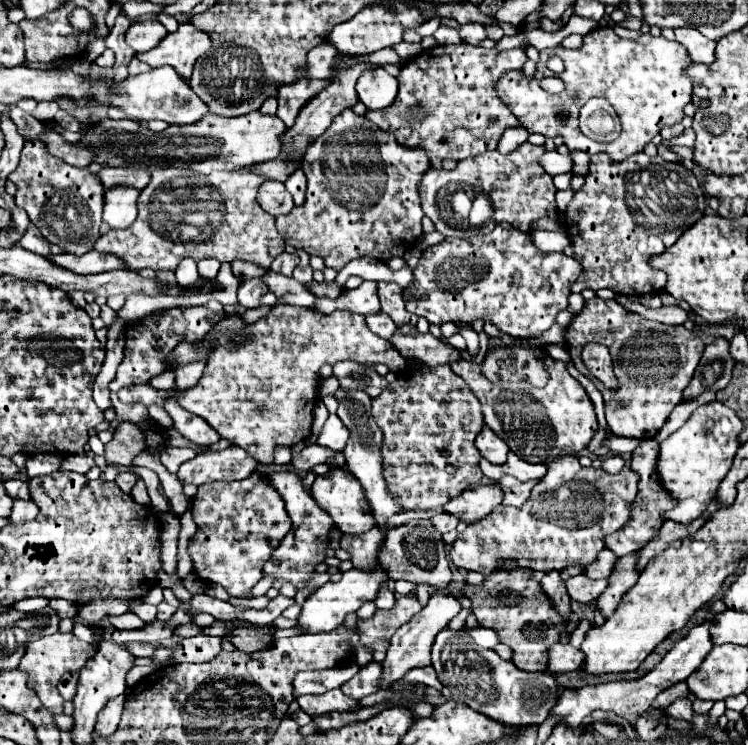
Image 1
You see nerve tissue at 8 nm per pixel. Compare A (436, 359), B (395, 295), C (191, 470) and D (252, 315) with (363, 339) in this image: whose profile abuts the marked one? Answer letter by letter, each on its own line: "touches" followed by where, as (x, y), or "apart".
A: touches (398, 351)
B: apart
C: touches (245, 452)
D: touches (263, 316)

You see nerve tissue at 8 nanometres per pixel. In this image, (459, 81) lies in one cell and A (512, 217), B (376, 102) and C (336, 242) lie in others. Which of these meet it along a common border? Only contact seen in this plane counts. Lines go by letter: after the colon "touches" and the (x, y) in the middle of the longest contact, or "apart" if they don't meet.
A: touches (476, 153)
B: touches (394, 100)
C: touches (396, 137)

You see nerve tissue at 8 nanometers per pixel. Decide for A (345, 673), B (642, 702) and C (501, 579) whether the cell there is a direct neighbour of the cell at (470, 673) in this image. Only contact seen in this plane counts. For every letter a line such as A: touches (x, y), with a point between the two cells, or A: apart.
A: apart
B: touches (553, 705)
C: touches (526, 670)

